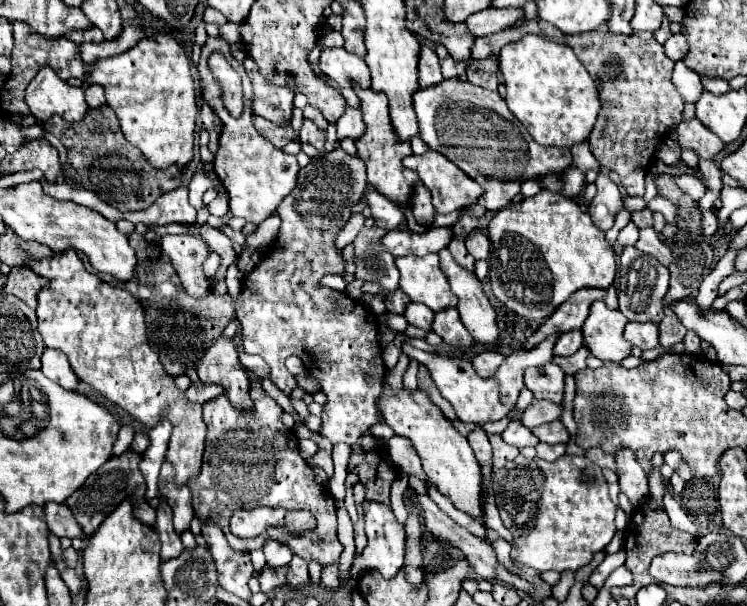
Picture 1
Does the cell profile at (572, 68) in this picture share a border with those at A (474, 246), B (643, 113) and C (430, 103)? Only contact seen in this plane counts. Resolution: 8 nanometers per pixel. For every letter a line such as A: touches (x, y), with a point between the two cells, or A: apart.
A: apart
B: touches (562, 43)
C: touches (528, 131)

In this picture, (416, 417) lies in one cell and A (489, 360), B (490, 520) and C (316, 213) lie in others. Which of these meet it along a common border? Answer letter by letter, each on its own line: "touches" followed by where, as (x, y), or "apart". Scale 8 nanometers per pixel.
A: apart
B: touches (482, 507)
C: touches (379, 399)

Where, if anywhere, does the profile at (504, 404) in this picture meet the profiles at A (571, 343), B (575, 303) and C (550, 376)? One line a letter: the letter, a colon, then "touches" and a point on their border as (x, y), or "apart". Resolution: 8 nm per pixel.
A: touches (555, 345)
B: touches (540, 341)
C: touches (532, 366)

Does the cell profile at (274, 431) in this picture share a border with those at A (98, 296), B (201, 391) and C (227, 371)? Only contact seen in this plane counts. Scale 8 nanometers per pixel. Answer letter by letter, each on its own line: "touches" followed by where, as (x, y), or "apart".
A: touches (203, 450)
B: touches (212, 399)
C: touches (250, 397)

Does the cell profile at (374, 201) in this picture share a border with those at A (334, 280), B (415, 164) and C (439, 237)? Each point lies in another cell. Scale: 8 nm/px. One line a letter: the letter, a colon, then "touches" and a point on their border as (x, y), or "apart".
A: apart
B: apart
C: touches (398, 229)

